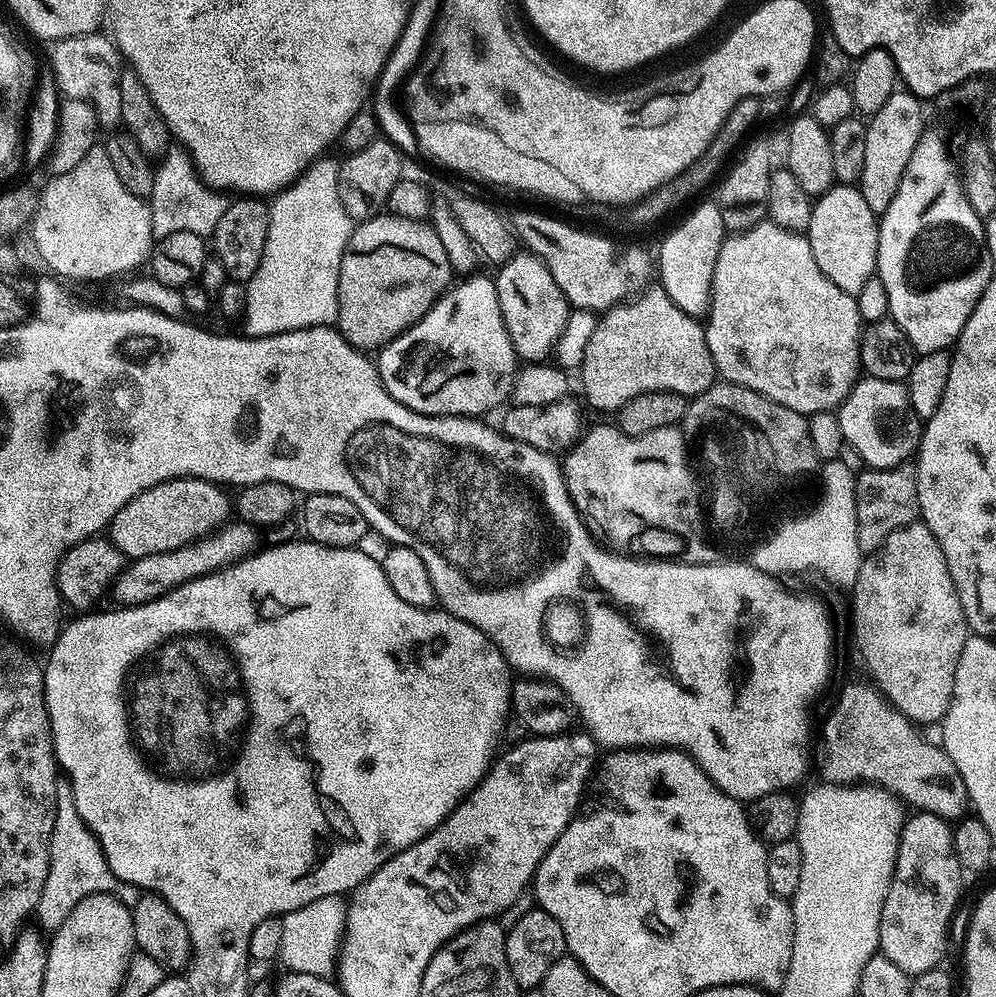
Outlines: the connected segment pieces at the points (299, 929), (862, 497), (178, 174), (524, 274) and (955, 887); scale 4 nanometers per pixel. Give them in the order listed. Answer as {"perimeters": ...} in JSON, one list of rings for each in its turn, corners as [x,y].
{"perimeters":[[[[329,898],[318,902],[310,902],[310,906],[302,906],[302,910],[294,910],[285,914],[281,924],[282,946],[278,960],[279,963],[284,963],[283,967],[287,971],[314,974],[327,978],[337,971],[338,957],[342,952],[342,941],[346,936],[346,904],[343,899]]],[[[912,462],[896,464],[893,468],[865,467],[856,477],[856,525],[861,553],[876,552],[894,530],[920,520],[916,465]]],[[[169,145],[155,169],[154,190],[148,197],[153,239],[161,240],[179,231],[209,237],[228,208],[229,199],[225,199],[221,191],[211,188],[205,182],[192,160],[191,153],[180,145]]],[[[527,250],[517,251],[506,263],[499,265],[494,279],[498,290],[498,306],[502,306],[502,318],[506,322],[506,328],[512,339],[512,345],[516,350],[517,357],[524,362],[544,362],[553,355],[558,338],[566,326],[566,318],[570,311],[568,300],[558,290],[558,282],[550,274],[547,266]]],[[[916,810],[905,819],[900,831],[894,874],[888,887],[886,902],[882,906],[879,951],[912,978],[937,967],[948,948],[948,923],[951,922],[952,915],[956,912],[956,903],[960,900],[960,876],[962,877],[962,869],[952,845],[952,830],[953,825],[941,816]]]]}

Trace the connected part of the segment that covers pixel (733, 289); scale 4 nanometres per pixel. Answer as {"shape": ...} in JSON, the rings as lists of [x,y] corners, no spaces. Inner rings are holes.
{"shape":[[[768,218],[753,225],[744,231],[737,231],[725,239],[722,250],[718,254],[718,262],[714,266],[714,278],[712,279],[712,301],[708,307],[704,333],[706,342],[710,346],[710,354],[716,363],[717,373],[723,379],[734,382],[738,386],[746,386],[782,406],[790,406],[790,410],[798,410],[805,414],[813,412],[831,412],[839,409],[858,377],[861,375],[860,367],[860,334],[862,321],[858,314],[856,297],[846,294],[846,290],[838,290],[822,270],[818,270],[818,262],[814,262],[814,250],[810,250],[810,242],[807,235],[784,229],[778,224],[773,224]]]}

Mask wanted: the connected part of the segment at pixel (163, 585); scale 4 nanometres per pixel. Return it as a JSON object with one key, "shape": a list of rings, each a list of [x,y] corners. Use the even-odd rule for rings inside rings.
{"shape":[[[230,522],[220,531],[197,541],[195,544],[162,554],[150,554],[143,556],[140,560],[132,560],[110,584],[110,594],[116,599],[115,603],[120,606],[131,606],[134,604],[145,604],[170,589],[177,588],[180,584],[190,582],[199,576],[205,576],[211,572],[217,572],[228,564],[252,555],[254,529],[252,525],[243,522]],[[236,523],[236,524],[235,524]]]}

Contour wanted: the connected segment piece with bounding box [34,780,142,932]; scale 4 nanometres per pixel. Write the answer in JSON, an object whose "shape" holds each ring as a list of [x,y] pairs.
{"shape":[[[66,780],[59,781],[56,785],[56,806],[54,831],[50,842],[50,862],[46,883],[42,888],[42,895],[34,913],[39,924],[46,932],[55,931],[66,920],[67,915],[78,905],[82,899],[104,893],[115,894],[128,909],[133,910],[138,904],[141,889],[133,884],[122,884],[120,879],[113,874],[109,863],[102,854],[100,843],[81,821],[81,816],[73,802],[72,785]]]}

